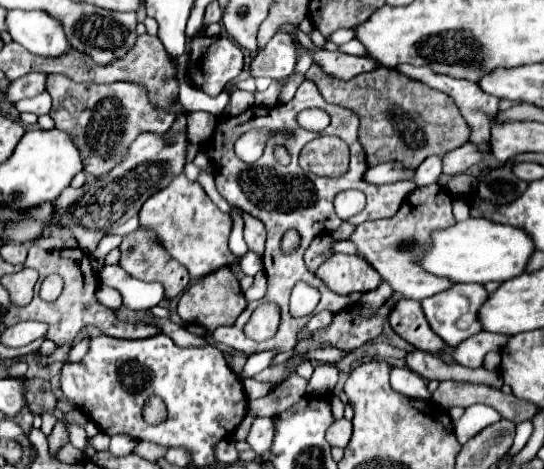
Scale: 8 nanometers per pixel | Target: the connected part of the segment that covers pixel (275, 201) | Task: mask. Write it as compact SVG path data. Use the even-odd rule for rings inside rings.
M305 80L297 94L293 96L291 102L287 104L279 104L279 106L273 106L273 108L247 108L241 116L223 116L219 122L217 122L217 128L213 132L213 136L209 138L209 142L205 144L205 152L209 156L209 160L213 162L215 166L215 184L217 184L217 190L219 194L235 208L259 218L261 222L265 222L265 228L267 228L267 244L265 244L265 274L269 278L269 292L265 294L263 302L275 302L281 306L281 326L279 326L279 332L275 338L267 340L267 342L253 342L249 338L245 338L243 334L243 326L247 324L247 320L251 318L251 312L259 306L255 302L249 302L249 306L245 308L245 312L237 318L237 322L233 326L221 326L213 332L213 340L217 346L223 346L227 350L235 350L235 352L241 352L245 356L253 356L253 354L259 354L259 352L291 352L297 344L297 334L305 328L305 324L309 322L312 316L306 316L303 318L293 318L289 314L289 294L291 294L291 288L297 280L303 280L311 286L315 286L317 290L321 290L321 304L317 305L315 314L323 310L331 310L331 312L337 312L341 308L347 308L351 304L355 304L359 298L361 298L361 292L359 294L347 294L347 296L339 296L339 294L333 294L329 288L325 288L325 284L313 274L307 270L305 262L303 262L303 254L305 250L309 248L311 240L321 236L321 234L331 234L335 232L339 226L341 226L341 218L335 214L335 208L333 208L333 198L337 192L341 190L347 190L347 188L355 188L355 190L361 190L365 196L367 196L367 204L365 208L351 216L349 222L359 226L361 222L367 222L367 220L377 220L377 218L391 218L397 214L397 210L401 208L401 204L407 200L407 196L417 188L415 182L393 182L393 184L385 184L385 186L375 186L375 184L369 184L363 180L363 174L367 172L367 154L365 154L365 148L361 146L359 138L357 138L357 130L359 130L359 116L355 112L351 112L349 108L343 108L343 106L337 106L337 104L329 104L325 102L325 98L321 96L321 92L317 90L317 86L311 82L311 80ZM305 108L321 108L325 110L329 116L331 116L331 124L323 130L323 134L327 136L339 136L341 140L347 142L349 150L351 150L351 164L349 164L349 170L345 176L341 178L319 178L315 174L309 174L309 172L303 172L297 164L297 156L299 156L299 148L303 148L309 140L315 138L313 132L307 132L303 128L299 128L297 122L293 122L293 116ZM249 130L271 130L271 136L267 138L267 144L265 144L265 152L263 156L257 160L257 162L243 162L235 156L235 150L233 150L233 144L237 142L239 136L243 136L245 132ZM275 144L285 144L289 154L293 156L291 164L289 166L281 166L275 162L273 158L273 146ZM289 228L295 228L299 234L301 234L301 248L291 254L291 256L283 256L281 248L279 248L279 242L281 242L281 236L285 234L285 230Z

